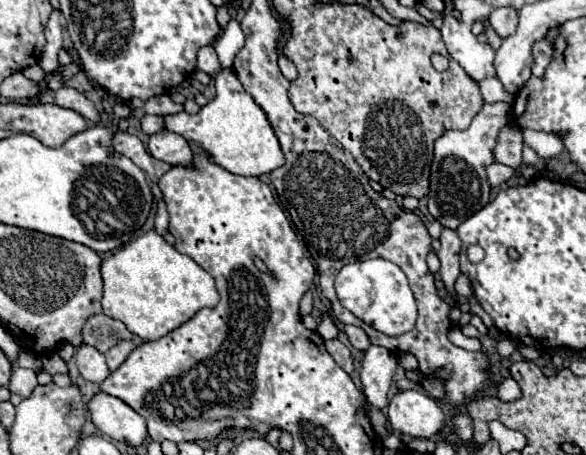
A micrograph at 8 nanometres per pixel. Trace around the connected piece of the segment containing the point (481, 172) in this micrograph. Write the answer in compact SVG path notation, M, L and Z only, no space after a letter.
M504 101L486 103L476 121L470 123L466 131L448 131L434 143L434 161L430 173L430 193L428 209L436 221L448 229L458 229L472 213L480 211L490 201L490 183L486 177L486 167L494 163L494 147L498 143L500 129L510 121L512 107Z

